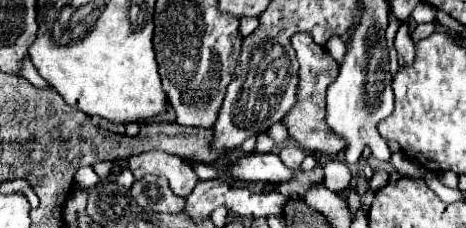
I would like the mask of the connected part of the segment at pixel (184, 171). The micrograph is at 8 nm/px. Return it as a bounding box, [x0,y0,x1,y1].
[127,152,197,196]

